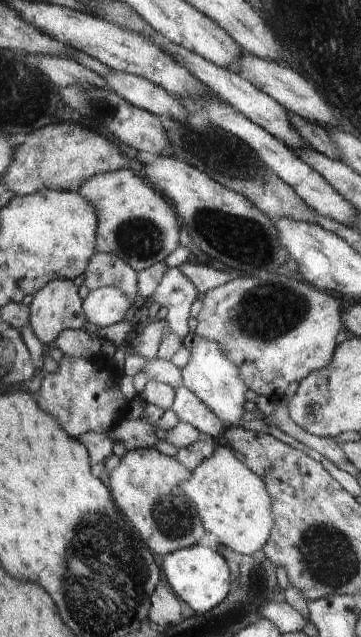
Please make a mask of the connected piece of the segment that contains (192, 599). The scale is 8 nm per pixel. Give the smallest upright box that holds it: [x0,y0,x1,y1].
[162,541,230,615]

